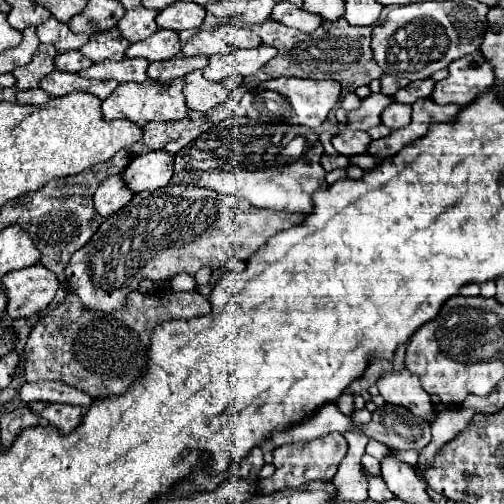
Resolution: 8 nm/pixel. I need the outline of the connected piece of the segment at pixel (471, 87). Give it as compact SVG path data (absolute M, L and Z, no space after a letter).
M464 55L456 59L456 63L448 65L448 77L434 85L432 99L438 105L454 103L458 107L466 107L494 83L496 77L492 73L492 65L484 55Z

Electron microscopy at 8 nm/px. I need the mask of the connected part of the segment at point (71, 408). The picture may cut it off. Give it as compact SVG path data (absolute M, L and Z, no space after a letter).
M30 403L30 409L34 413L38 413L48 425L60 429L62 433L72 431L82 415L84 415L84 407L76 407L76 405L64 405L64 403Z

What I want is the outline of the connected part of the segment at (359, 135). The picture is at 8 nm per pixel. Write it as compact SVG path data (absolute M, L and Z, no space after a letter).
M344 129L342 133L332 137L334 149L340 151L340 155L348 155L348 157L366 153L370 141L372 139L370 139L368 133L364 133L364 131L350 131L350 129Z

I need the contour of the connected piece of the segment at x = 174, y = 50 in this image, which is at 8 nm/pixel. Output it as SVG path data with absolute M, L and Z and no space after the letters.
M158 29L154 35L150 35L144 41L136 41L128 47L126 57L144 57L148 61L164 61L172 59L180 53L180 39L178 31L172 29Z

